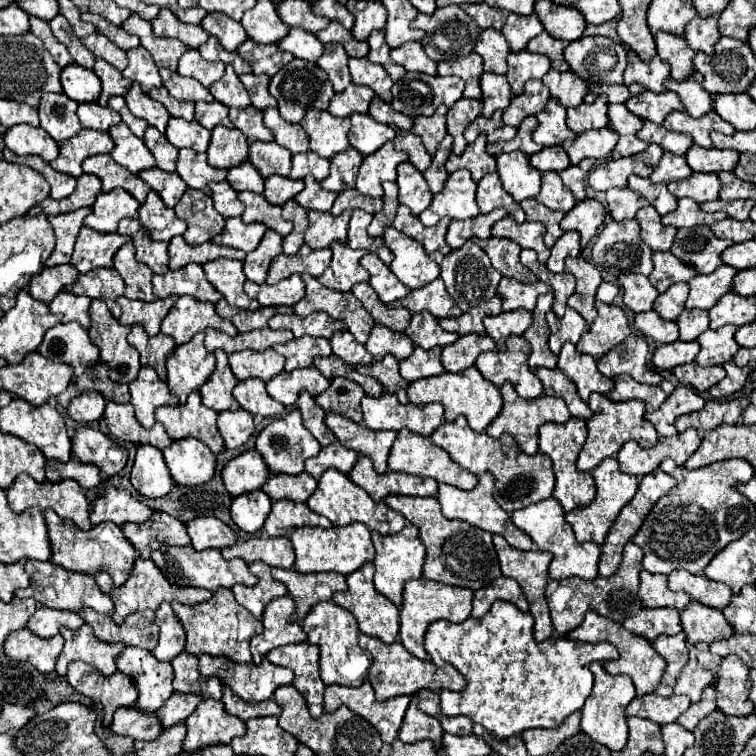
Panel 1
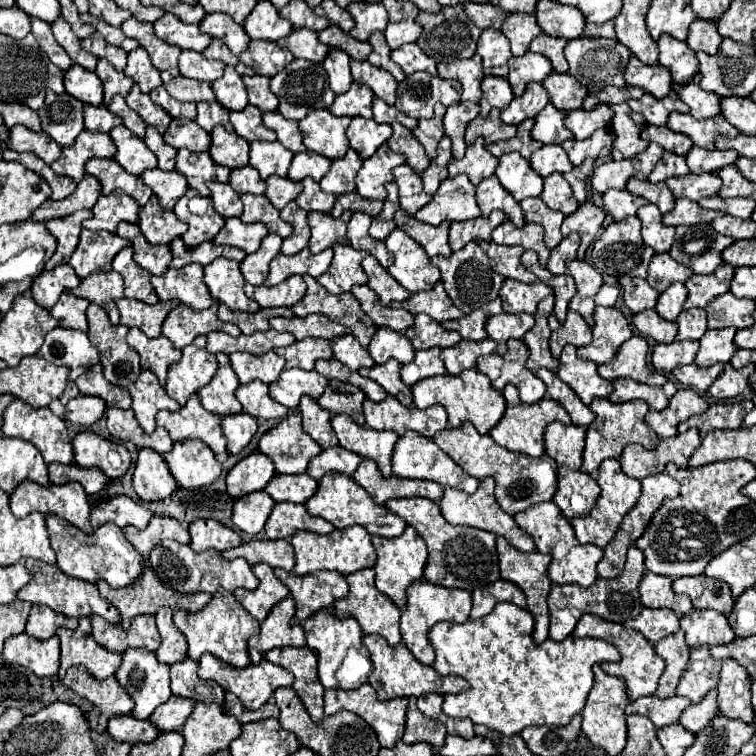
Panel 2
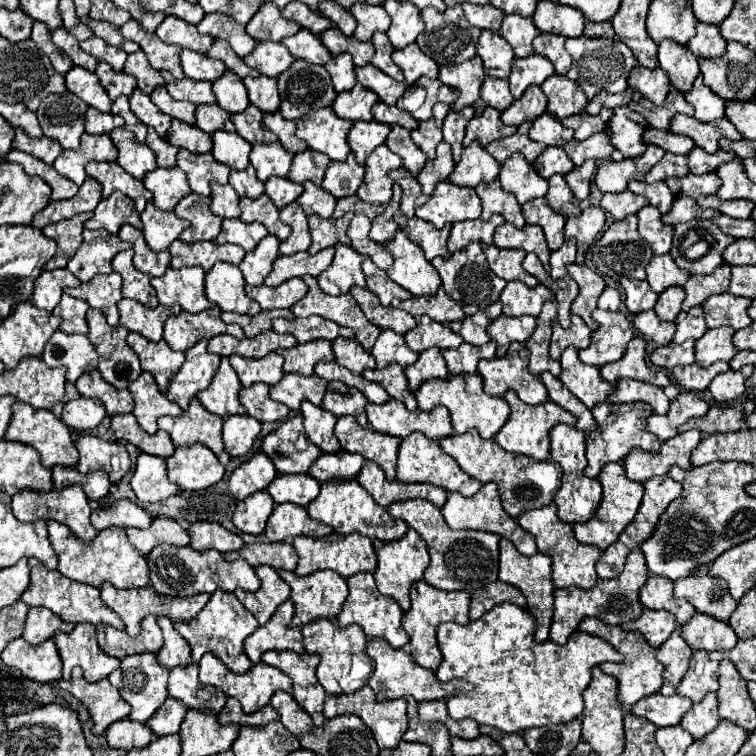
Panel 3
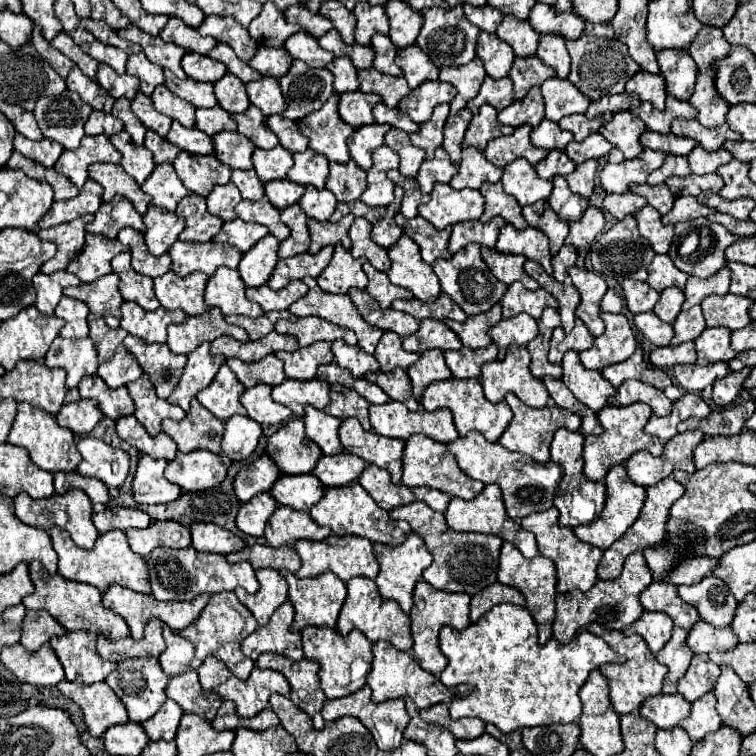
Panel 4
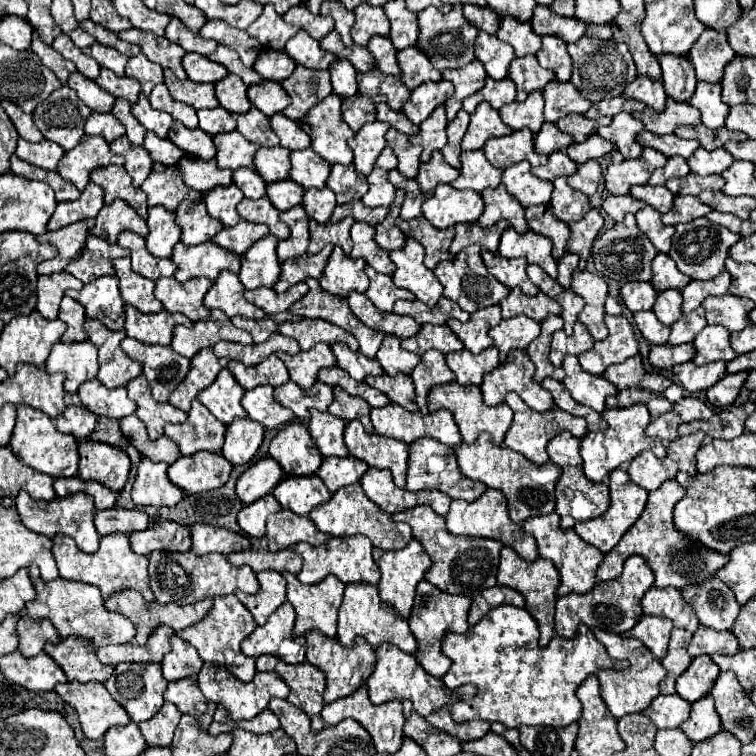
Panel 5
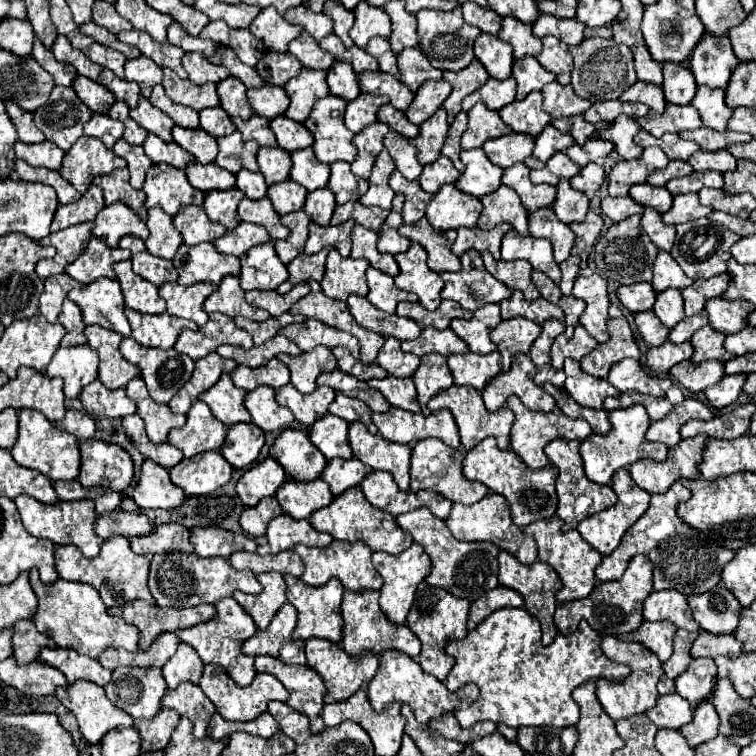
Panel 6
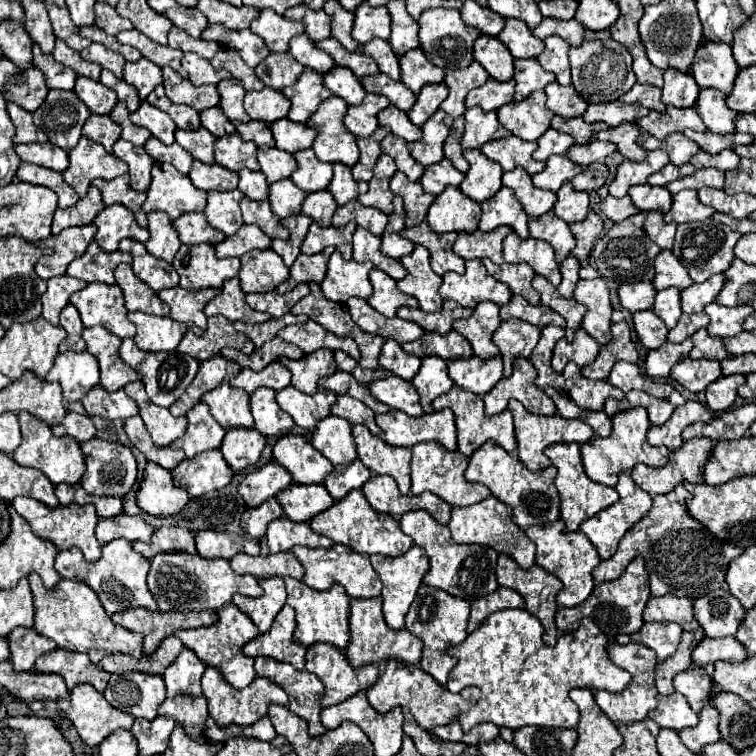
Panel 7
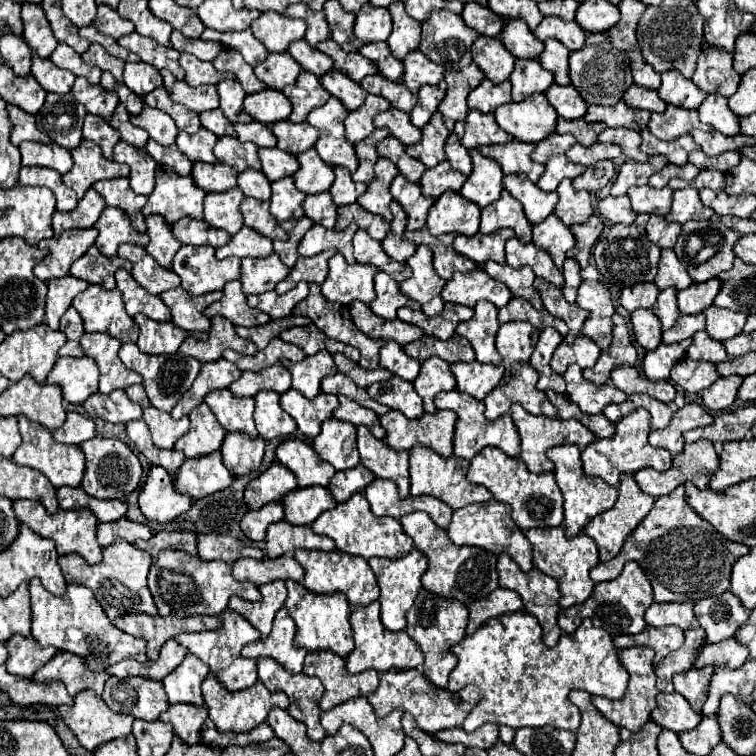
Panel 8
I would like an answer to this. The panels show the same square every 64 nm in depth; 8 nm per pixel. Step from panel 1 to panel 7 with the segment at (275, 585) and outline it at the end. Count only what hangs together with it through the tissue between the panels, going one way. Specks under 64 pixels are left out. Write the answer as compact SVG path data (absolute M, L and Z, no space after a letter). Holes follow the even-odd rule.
M282 578L260 580L260 588L264 590L264 596L246 598L246 596L236 594L232 598L232 604L238 606L256 624L256 628L264 634L264 632L270 630L270 626L274 622L274 616L286 604L286 588L284 588Z

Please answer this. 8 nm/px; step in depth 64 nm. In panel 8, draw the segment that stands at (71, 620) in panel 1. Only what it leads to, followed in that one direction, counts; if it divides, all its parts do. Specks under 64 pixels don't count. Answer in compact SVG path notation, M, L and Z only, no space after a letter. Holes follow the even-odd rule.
M12 636L6 648L8 648L8 660L4 664L6 670L26 680L32 680L34 674L56 654L56 648L40 648L32 638L24 636Z

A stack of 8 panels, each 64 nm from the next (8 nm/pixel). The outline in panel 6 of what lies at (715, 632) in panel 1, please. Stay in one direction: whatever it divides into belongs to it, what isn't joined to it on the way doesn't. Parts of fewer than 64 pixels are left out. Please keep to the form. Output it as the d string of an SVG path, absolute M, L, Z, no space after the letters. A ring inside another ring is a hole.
M700 632L700 636L694 640L692 658L716 658L716 656L726 656L726 658L738 658L742 654L742 644L732 636L712 636L708 632Z

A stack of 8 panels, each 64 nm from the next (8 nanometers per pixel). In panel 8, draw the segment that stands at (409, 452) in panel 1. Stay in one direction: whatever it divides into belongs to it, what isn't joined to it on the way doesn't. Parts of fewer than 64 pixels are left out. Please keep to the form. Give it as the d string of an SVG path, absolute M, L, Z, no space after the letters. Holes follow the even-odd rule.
M416 448L416 452L410 454L410 494L436 496L442 502L446 502L452 510L464 508L468 504L492 500L492 492L480 484L468 482L466 472L468 472L468 460L464 458L456 458L456 456L442 458L436 456L436 452L428 452L428 448Z

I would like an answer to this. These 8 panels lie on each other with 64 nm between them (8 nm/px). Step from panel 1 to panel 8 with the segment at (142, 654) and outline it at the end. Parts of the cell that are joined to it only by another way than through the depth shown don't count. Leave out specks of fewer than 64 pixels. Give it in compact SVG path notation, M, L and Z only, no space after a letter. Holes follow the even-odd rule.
M110 676L102 698L112 712L130 714L146 722L158 720L160 714L168 710L168 698L164 696L162 682L152 682L136 676L128 680Z

